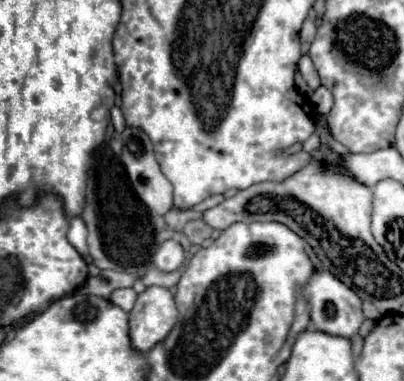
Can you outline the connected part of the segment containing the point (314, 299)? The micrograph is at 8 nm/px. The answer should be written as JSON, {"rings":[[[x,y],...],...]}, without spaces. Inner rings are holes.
{"rings":[[[316,271],[310,279],[310,283],[304,287],[304,297],[310,303],[310,317],[312,317],[312,325],[324,333],[332,333],[332,335],[342,335],[342,337],[354,337],[360,329],[360,325],[364,323],[364,315],[362,315],[362,301],[360,297],[346,287],[344,283],[340,283],[332,273],[328,271]]]}

